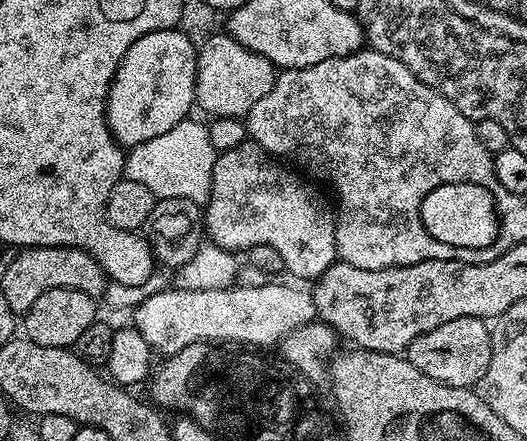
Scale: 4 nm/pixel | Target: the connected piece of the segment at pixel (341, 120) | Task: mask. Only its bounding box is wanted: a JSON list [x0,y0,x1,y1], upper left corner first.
[247,50,493,270]

